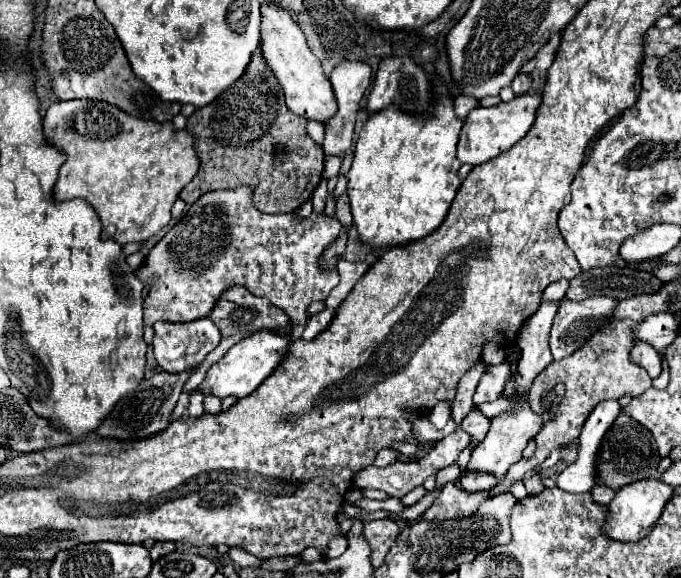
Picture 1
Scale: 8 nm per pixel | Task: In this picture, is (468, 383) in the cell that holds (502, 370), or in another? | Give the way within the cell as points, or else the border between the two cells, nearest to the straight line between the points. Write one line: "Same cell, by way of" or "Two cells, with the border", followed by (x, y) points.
Two cells, with the border (474, 407), (473, 396), (475, 390), (477, 389), (477, 386), (479, 385), (480, 379), (486, 372), (487, 367)

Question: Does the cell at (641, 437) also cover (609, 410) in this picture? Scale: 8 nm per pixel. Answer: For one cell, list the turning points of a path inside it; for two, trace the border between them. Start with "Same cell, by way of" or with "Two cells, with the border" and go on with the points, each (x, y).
Two cells, with the border (601, 484), (598, 473), (598, 461), (603, 438), (622, 413)

